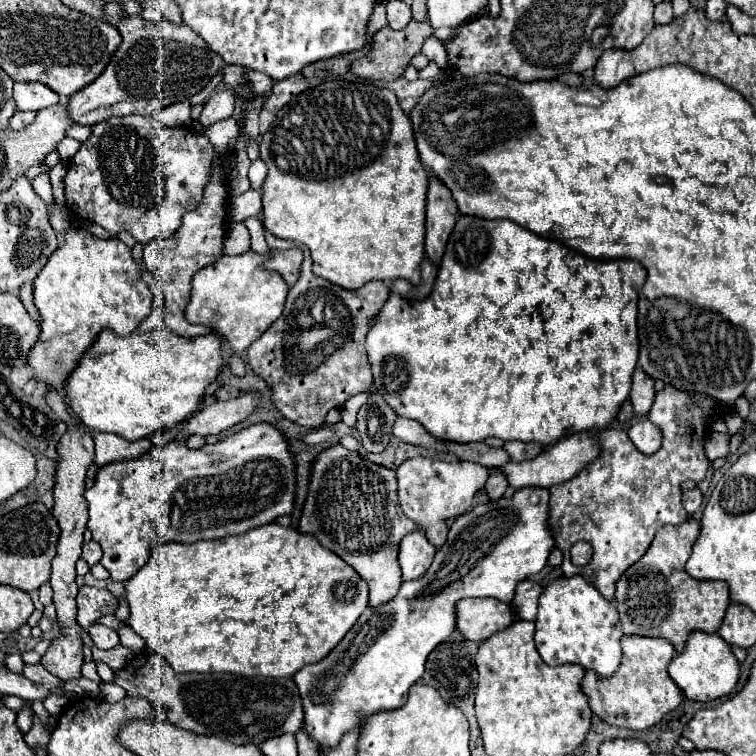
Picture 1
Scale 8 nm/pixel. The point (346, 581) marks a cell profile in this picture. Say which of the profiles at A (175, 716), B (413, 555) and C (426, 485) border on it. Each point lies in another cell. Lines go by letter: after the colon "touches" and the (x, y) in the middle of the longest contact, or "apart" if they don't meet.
A: touches (212, 672)
B: apart
C: apart

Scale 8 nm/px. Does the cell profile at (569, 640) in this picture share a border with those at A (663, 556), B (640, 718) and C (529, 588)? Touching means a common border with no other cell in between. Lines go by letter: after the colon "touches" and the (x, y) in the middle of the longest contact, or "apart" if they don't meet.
A: touches (619, 617)
B: touches (618, 666)
C: touches (537, 604)

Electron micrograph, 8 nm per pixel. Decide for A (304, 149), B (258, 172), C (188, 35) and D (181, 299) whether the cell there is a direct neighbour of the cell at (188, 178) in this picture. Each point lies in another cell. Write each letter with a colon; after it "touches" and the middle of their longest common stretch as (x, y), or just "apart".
A: apart
B: apart
C: touches (122, 116)
D: touches (184, 214)

